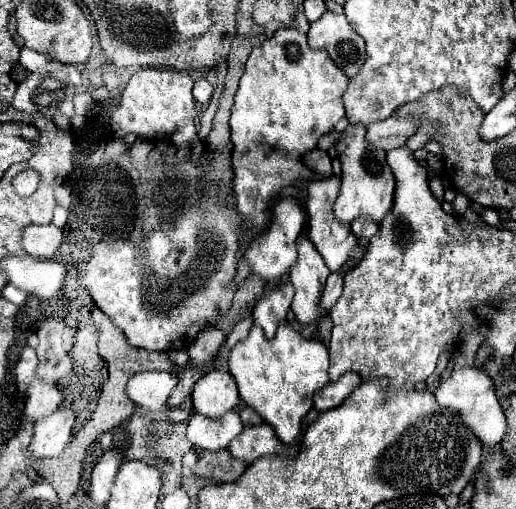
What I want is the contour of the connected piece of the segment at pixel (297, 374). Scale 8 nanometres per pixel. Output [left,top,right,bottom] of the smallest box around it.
[228,322,328,444]

